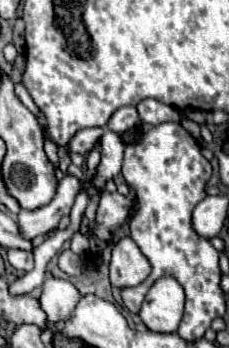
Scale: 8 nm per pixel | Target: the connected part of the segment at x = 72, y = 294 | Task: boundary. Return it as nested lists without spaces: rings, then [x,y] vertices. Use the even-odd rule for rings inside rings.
[[[58,278],[44,280],[40,308],[46,314],[46,324],[48,324],[46,328],[54,332],[54,326],[62,324],[72,314],[78,300],[80,300],[78,290],[70,282]]]

